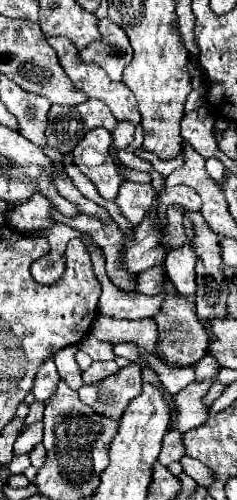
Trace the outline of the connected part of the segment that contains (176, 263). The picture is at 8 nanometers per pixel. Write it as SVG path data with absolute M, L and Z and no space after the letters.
M184 218L183 226L187 239L181 248L167 254L165 270L169 280L173 280L177 292L181 292L183 296L189 296L189 294L195 294L195 260L197 258L193 256L189 248L189 242L193 238L193 223L188 218Z

